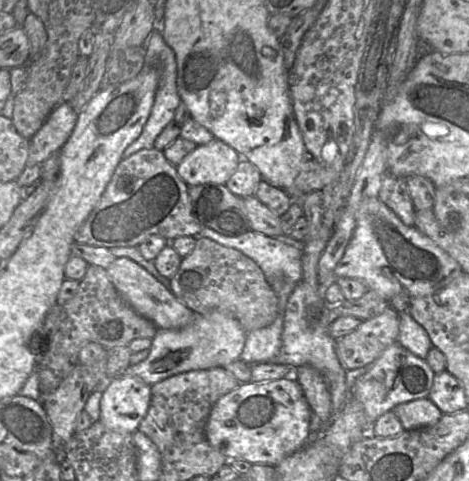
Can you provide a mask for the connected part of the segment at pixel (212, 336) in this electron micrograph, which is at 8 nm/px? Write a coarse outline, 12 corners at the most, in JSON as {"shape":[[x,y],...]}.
{"shape":[[218,311],[158,330],[125,374],[154,385],[241,360],[247,332]]}

